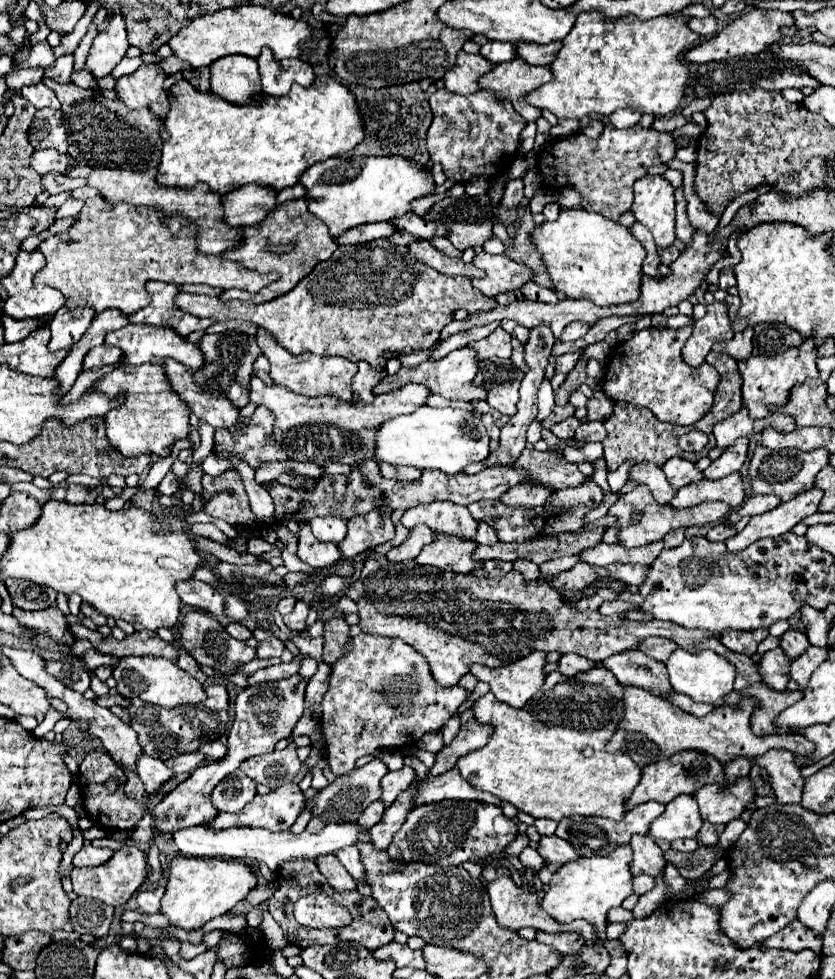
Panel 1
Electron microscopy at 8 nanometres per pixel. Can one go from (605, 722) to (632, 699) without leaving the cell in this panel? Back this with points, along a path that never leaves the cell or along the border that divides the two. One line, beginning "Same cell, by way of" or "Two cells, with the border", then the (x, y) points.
Two cells, with the border (624, 685), (624, 692), (621, 698), (623, 701), (622, 717), (620, 717), (620, 722), (616, 725), (611, 741), (607, 744), (607, 750)

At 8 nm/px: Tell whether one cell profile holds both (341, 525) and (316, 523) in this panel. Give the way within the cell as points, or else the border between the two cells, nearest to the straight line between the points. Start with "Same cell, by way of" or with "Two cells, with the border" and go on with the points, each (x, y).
Same cell, by way of (329, 532)

